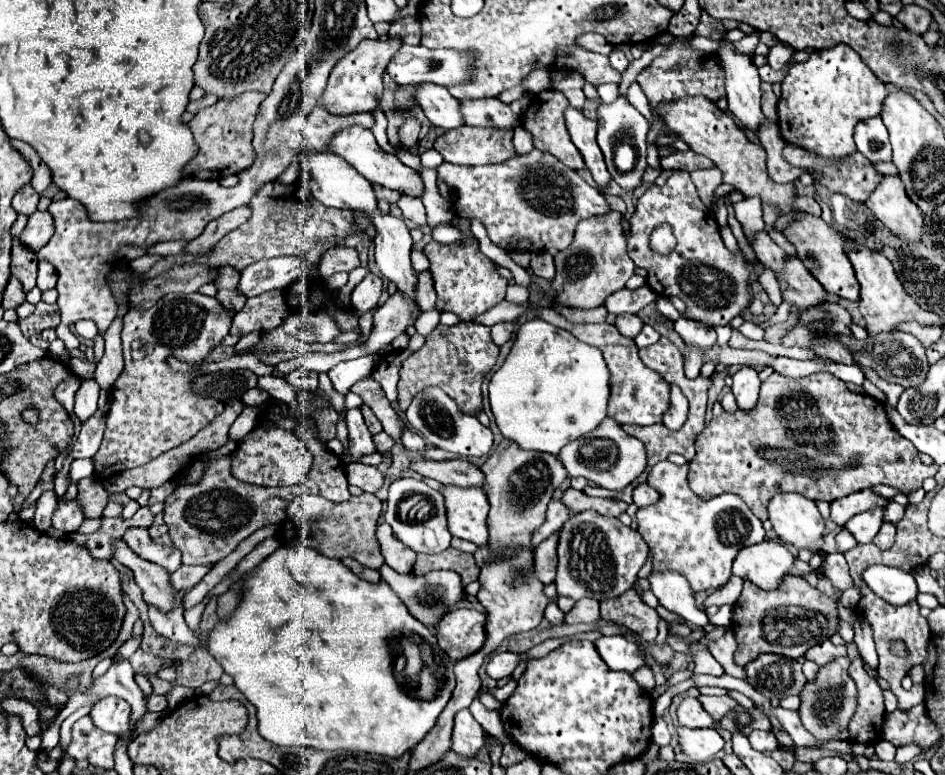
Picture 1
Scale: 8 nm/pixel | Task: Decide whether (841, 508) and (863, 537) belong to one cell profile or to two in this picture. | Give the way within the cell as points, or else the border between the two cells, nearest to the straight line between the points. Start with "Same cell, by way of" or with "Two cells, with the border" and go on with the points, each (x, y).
Two cells, with the border (843, 528), (843, 526), (852, 517), (854, 517), (854, 515), (857, 515), (858, 513), (863, 513), (865, 510), (871, 509), (874, 505), (885, 506)

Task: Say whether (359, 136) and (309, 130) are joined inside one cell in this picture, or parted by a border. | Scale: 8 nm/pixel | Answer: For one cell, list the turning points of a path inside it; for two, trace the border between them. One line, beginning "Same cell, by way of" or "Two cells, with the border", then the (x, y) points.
Two cells, with the border (324, 151), (330, 139), (333, 139), (338, 131), (350, 125), (358, 124), (371, 129)

